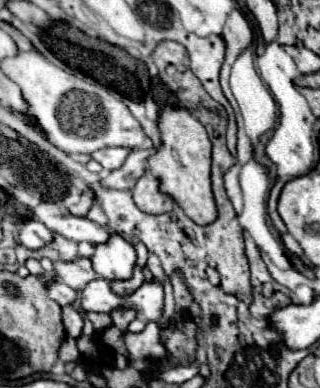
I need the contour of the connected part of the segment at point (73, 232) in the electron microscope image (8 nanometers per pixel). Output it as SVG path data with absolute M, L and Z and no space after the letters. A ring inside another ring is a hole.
M39 204L31 208L33 216L41 220L45 226L49 226L53 232L65 236L73 242L87 242L91 246L109 242L109 232L97 226L95 222L89 222L85 218L77 218L73 214L65 214L53 204Z

